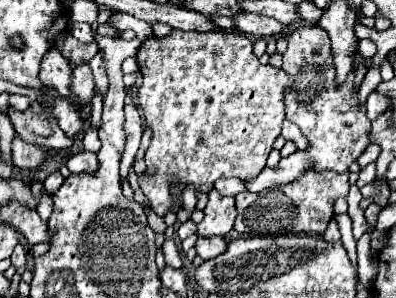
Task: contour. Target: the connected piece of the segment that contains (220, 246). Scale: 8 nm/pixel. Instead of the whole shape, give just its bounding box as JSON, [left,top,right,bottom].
[197,236,227,260]

